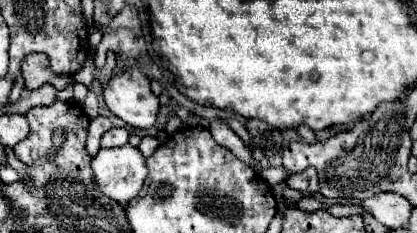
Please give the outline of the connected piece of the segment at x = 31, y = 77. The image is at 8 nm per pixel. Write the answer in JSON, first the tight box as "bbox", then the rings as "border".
{"bbox":[22,54,70,90],"border":[[[44,54],[26,56],[22,64],[22,76],[28,90],[36,90],[44,82],[52,82],[56,90],[62,90],[70,84],[70,76],[58,76],[58,74],[52,74],[52,70],[48,70],[48,58]]]}

